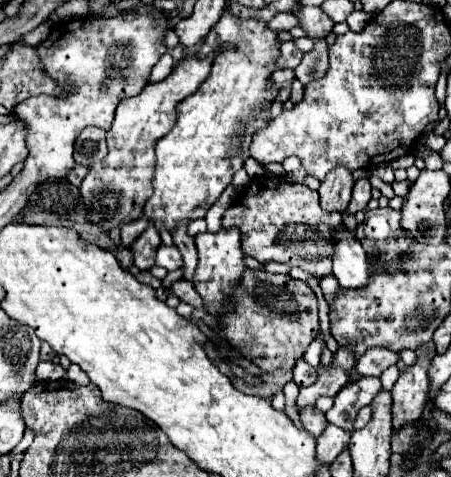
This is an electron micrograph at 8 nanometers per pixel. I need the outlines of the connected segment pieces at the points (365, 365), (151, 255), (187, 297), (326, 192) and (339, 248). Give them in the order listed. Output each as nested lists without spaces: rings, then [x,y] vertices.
[[[369,348],[355,364],[357,372],[361,376],[381,376],[385,368],[395,366],[399,360],[399,354],[387,350],[387,348]]]
[[[149,226],[131,246],[133,250],[133,258],[135,258],[135,266],[143,272],[151,270],[155,266],[155,252],[161,244],[159,232],[155,230],[155,226]]]
[[[177,280],[171,284],[171,292],[181,300],[181,302],[187,302],[191,304],[193,308],[203,308],[203,300],[201,296],[195,292],[193,284],[189,280]]]
[[[345,166],[333,168],[319,188],[321,208],[327,212],[345,212],[351,200],[351,190],[353,190],[351,172]]]
[[[339,224],[339,232],[335,232],[335,240],[339,240],[339,244],[335,246],[335,252],[331,254],[333,260],[333,274],[339,280],[339,284],[343,288],[361,288],[369,282],[369,262],[367,262],[367,254],[361,246],[361,242],[353,236],[353,232],[345,226]]]

